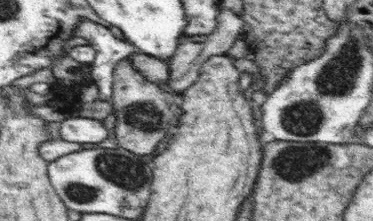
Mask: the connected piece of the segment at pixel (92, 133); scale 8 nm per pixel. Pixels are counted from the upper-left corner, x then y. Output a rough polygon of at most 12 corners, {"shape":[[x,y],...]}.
{"shape":[[78,115],[59,121],[67,142],[99,144],[108,137],[101,121]]}

